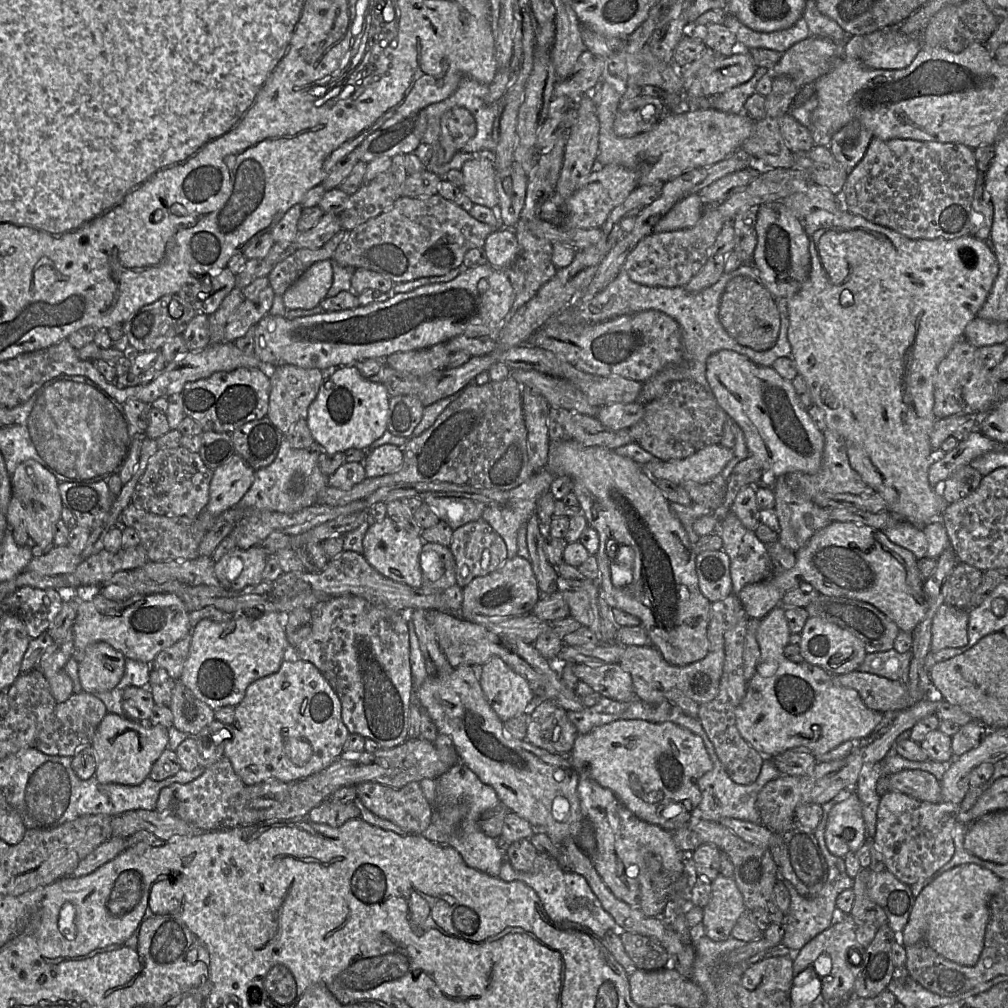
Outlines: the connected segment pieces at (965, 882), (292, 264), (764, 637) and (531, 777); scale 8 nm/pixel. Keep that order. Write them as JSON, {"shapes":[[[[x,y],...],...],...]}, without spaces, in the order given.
{"shapes":[[[[977,864],[955,866],[921,891],[897,942],[904,947],[923,942],[947,960],[974,966],[984,946],[990,900],[1001,886],[1001,878]]],[[[341,229],[322,247],[296,249],[290,256],[277,263],[268,274],[269,286],[275,295],[283,296],[286,290],[314,263],[330,260],[348,231]]],[[[779,605],[771,610],[757,629],[757,642],[761,657],[756,673],[747,682],[746,693],[735,711],[736,726],[741,736],[759,753],[774,757],[798,746],[805,746],[814,756],[822,756],[846,741],[857,741],[856,747],[864,747],[874,741],[870,736],[883,719],[883,713],[868,708],[854,689],[834,683],[832,674],[819,666],[807,662],[794,663],[784,656],[784,648],[789,644],[788,622],[785,609]]],[[[460,665],[446,676],[428,676],[418,691],[413,691],[413,699],[429,715],[438,733],[452,739],[459,762],[494,788],[510,812],[527,820],[558,846],[566,840],[575,840],[584,852],[592,854],[595,841],[578,795],[580,775],[571,766],[569,756],[551,754],[526,739],[517,740],[507,735],[503,721],[482,691],[473,666]]]]}

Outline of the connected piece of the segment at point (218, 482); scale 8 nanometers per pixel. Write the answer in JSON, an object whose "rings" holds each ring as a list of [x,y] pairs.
{"rings":[[[234,453],[226,463],[214,470],[205,510],[218,516],[235,507],[250,489],[254,478],[255,470]]]}

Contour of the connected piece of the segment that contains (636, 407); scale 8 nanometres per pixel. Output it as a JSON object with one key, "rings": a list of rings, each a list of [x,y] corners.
{"rings":[[[613,403],[600,407],[596,418],[607,428],[630,428],[642,419],[645,403]]]}

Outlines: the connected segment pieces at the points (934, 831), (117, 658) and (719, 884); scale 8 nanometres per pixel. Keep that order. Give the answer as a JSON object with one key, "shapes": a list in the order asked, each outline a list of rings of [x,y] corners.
{"shapes":[[[[897,791],[881,796],[873,840],[883,855],[886,870],[910,886],[941,869],[955,851],[953,827],[959,810],[960,804],[925,802]]],[[[96,642],[85,650],[84,658],[78,662],[78,676],[83,691],[98,694],[112,690],[121,681],[125,672],[126,657],[106,642]]],[[[719,874],[711,882],[711,895],[704,907],[699,930],[714,941],[731,937],[731,931],[741,914],[746,911],[743,896],[734,878]]]]}

